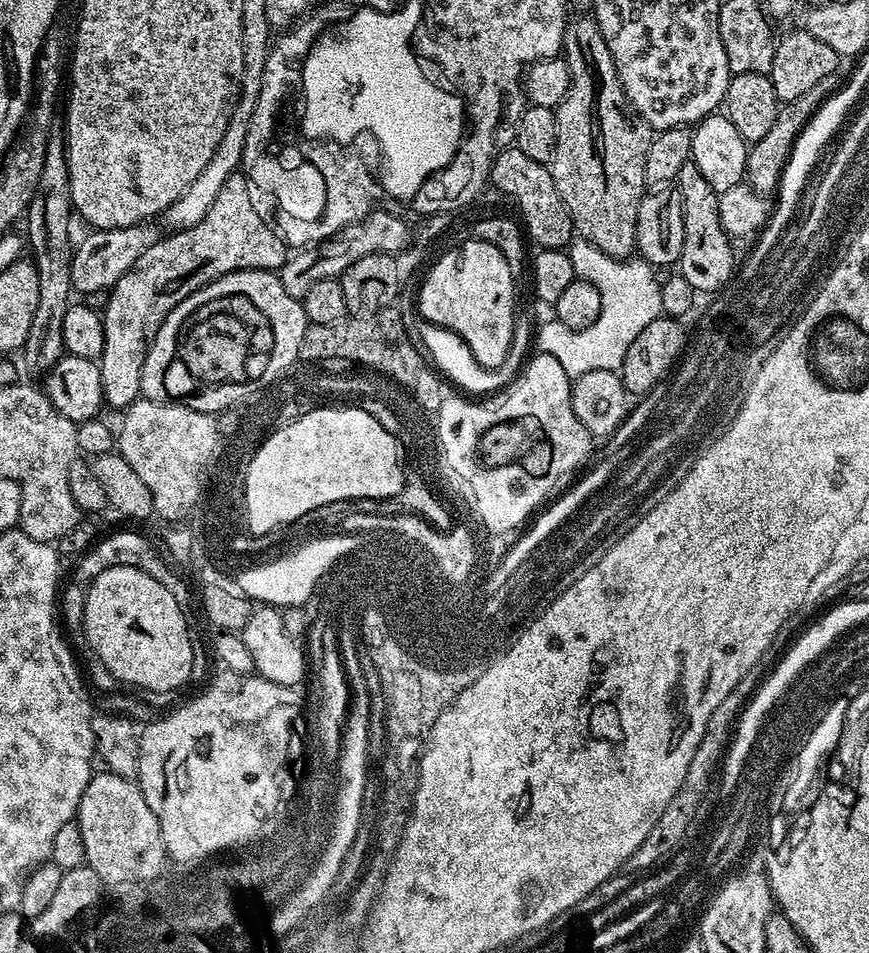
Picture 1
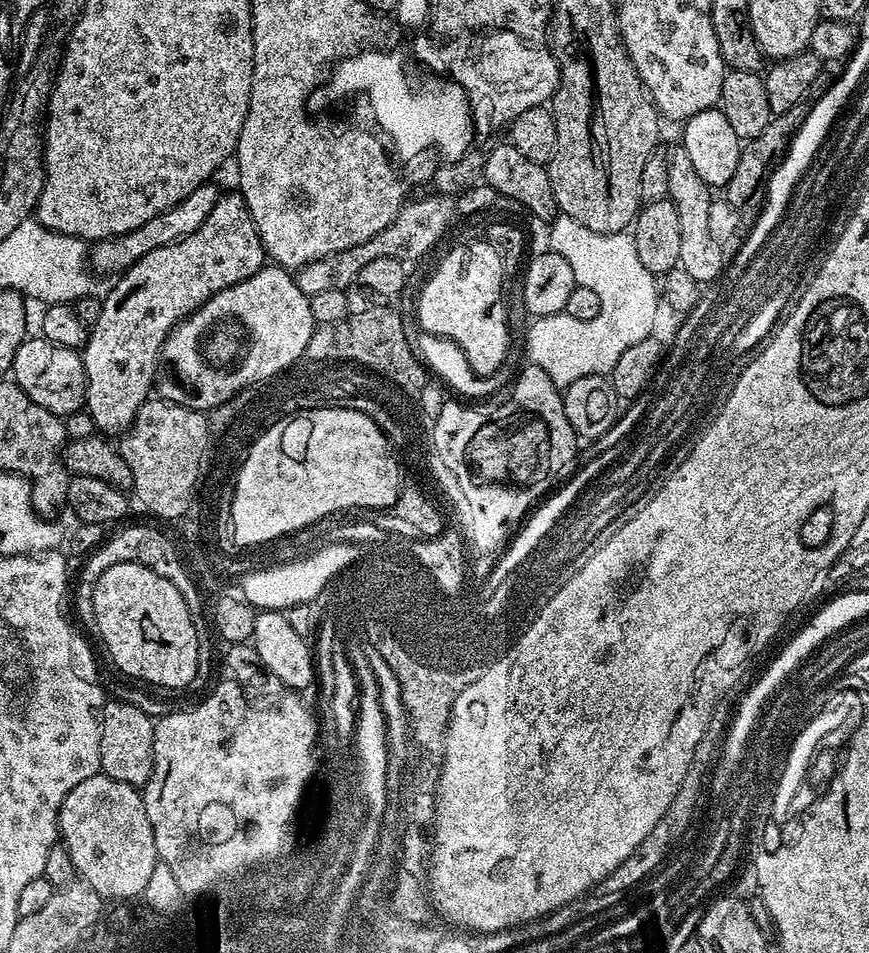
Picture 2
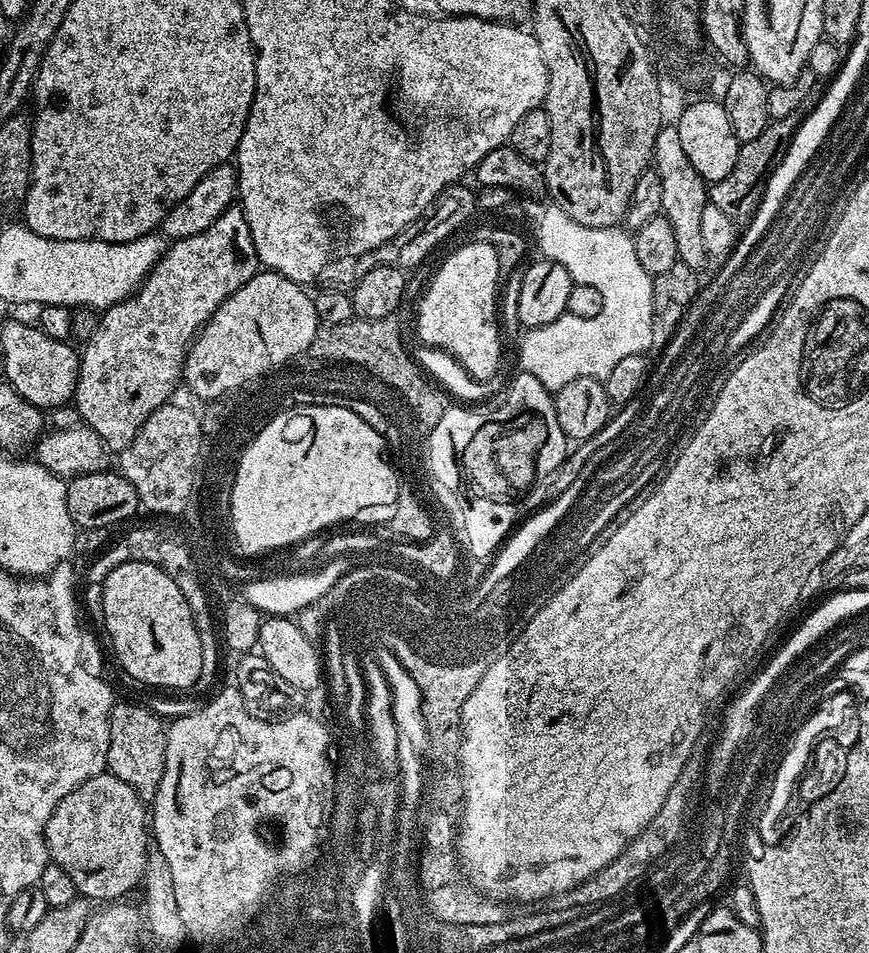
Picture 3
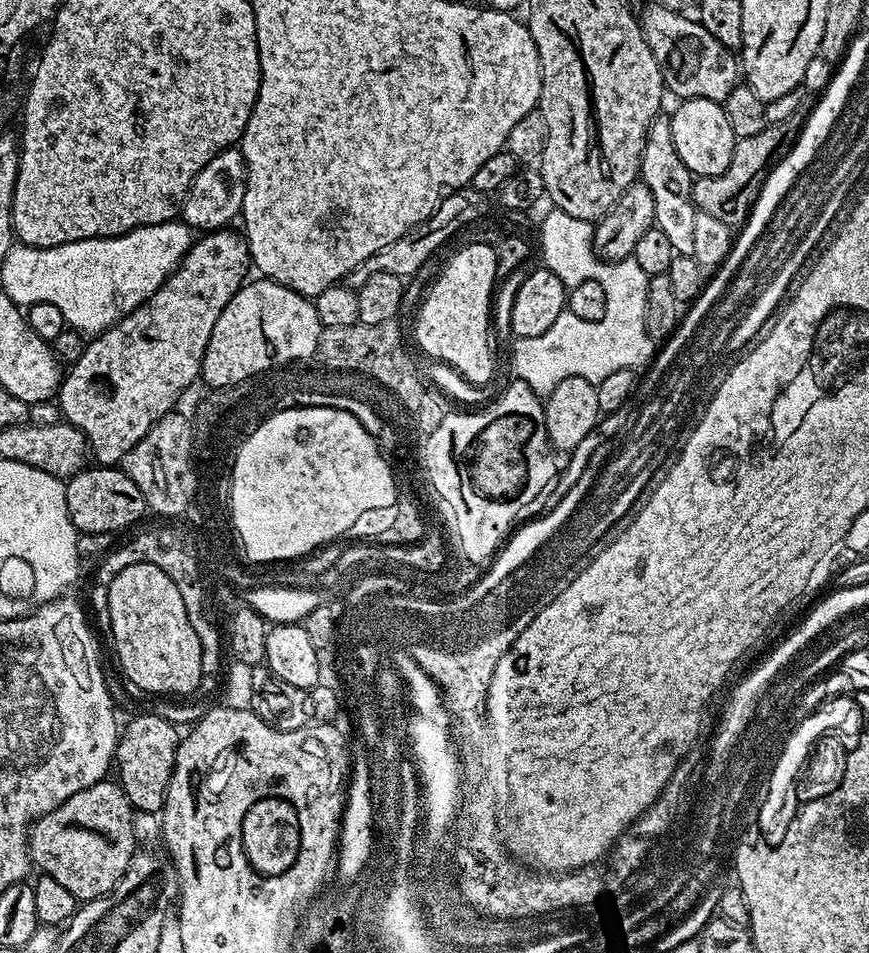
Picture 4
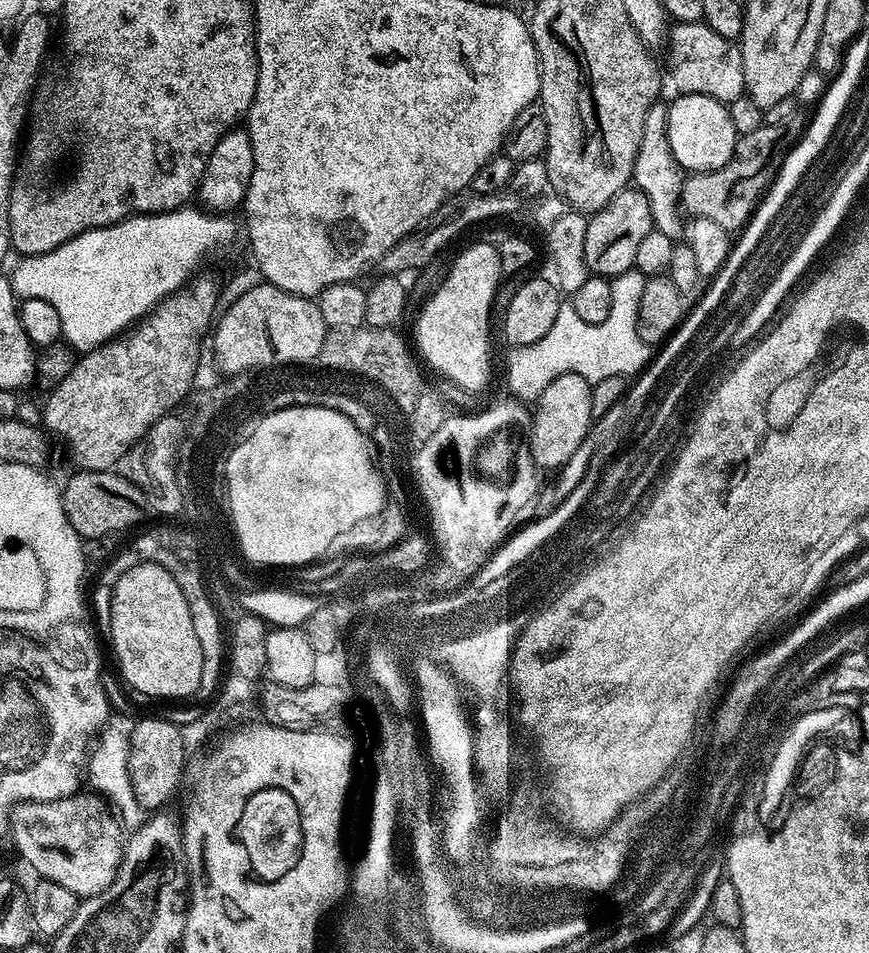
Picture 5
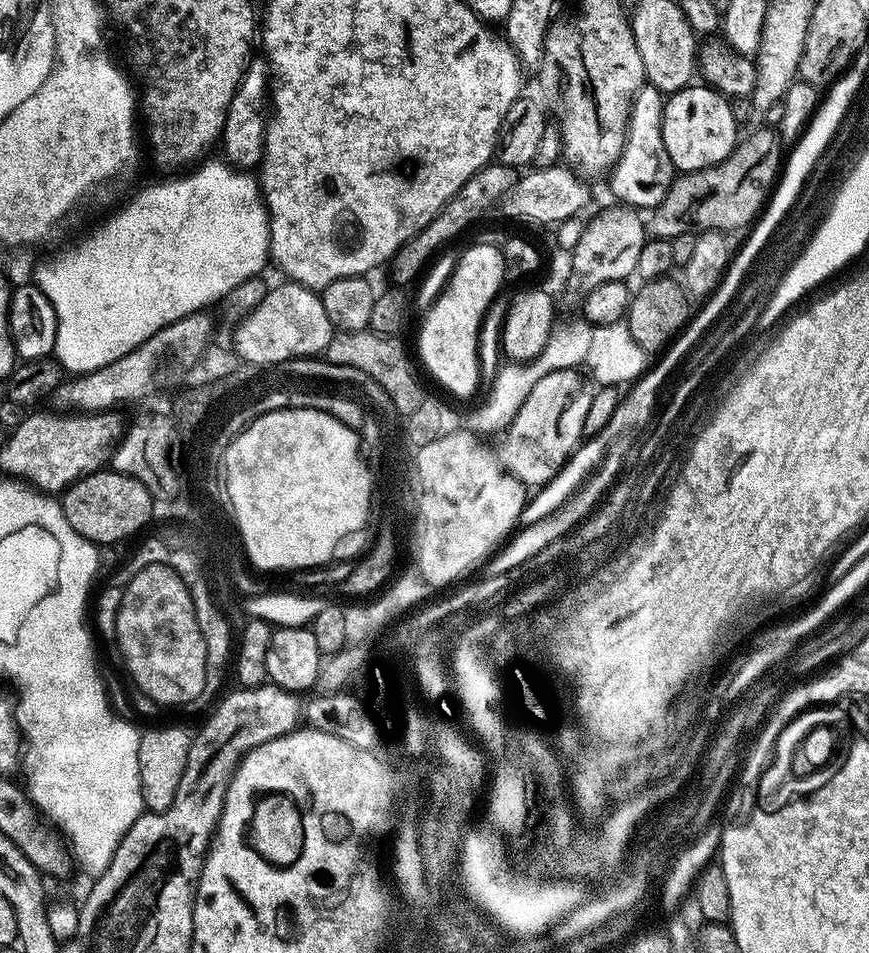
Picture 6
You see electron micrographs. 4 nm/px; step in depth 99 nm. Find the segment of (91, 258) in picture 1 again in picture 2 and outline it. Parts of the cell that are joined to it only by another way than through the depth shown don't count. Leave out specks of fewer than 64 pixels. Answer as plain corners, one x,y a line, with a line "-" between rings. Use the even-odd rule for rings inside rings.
209,182
198,186
198,190
191,192
182,202
178,202
174,206
170,206
170,210
150,218
150,222
138,226
138,230
130,230
130,234
116,236
113,240
95,241
90,248
91,267
97,273
100,271
120,274
131,264
138,262
146,254
150,254
150,250
173,244
194,234
194,230
198,230
198,226
202,226
202,222
206,222
210,210
214,210
214,206
220,201
221,189
216,189
214,185
215,183

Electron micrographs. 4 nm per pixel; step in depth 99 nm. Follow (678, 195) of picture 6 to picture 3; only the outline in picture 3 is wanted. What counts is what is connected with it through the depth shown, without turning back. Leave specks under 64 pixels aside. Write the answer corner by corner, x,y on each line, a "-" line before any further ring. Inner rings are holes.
803,107
790,110
790,114
786,114
786,118
778,118
768,123
766,130
762,130
762,134
758,134
758,138
743,141
738,150
738,162
734,162
734,170
730,170
730,174
726,174
726,178
715,181
709,187
709,201
714,206
718,206
718,210
722,210
733,218
740,218
743,212
751,213
763,198
771,175
782,162
783,156
787,154
791,140
805,115

